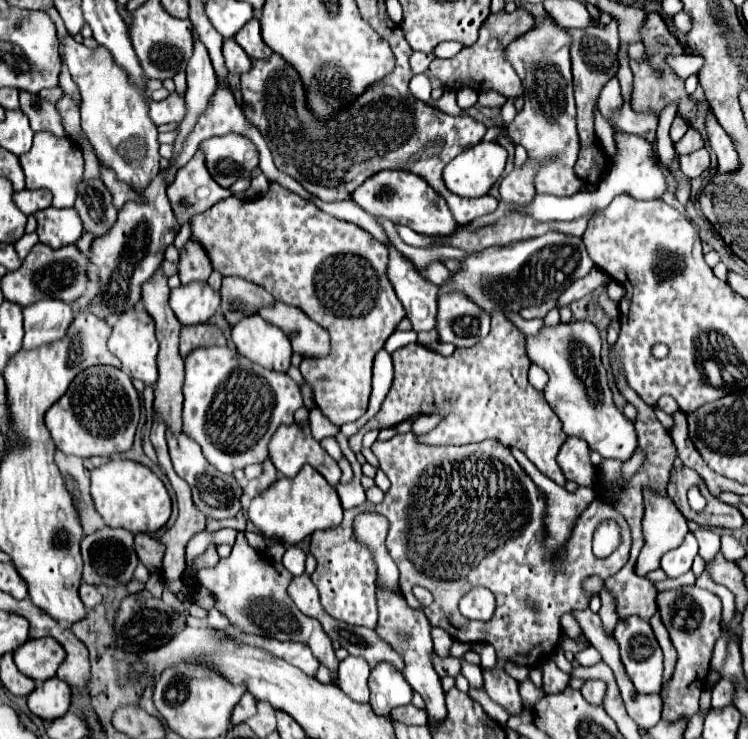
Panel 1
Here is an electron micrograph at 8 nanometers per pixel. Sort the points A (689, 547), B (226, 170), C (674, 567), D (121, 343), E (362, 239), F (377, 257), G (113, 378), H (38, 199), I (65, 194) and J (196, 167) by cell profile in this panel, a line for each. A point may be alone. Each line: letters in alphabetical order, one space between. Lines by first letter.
A C
B
D
E F
G
H
I
J

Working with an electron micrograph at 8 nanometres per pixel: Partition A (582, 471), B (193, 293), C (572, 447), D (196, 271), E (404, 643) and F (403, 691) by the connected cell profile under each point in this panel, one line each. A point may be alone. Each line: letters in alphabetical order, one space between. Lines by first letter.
A C
B
D
E
F

